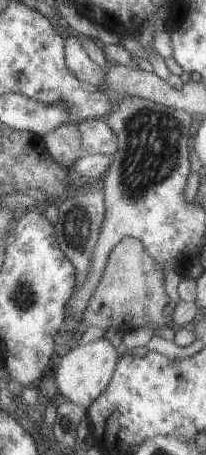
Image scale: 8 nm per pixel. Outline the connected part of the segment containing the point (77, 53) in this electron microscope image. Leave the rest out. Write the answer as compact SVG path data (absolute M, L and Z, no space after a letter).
M66 34L64 38L64 65L66 69L88 87L96 88L104 85L105 68L94 63L82 49L81 41L76 34Z

